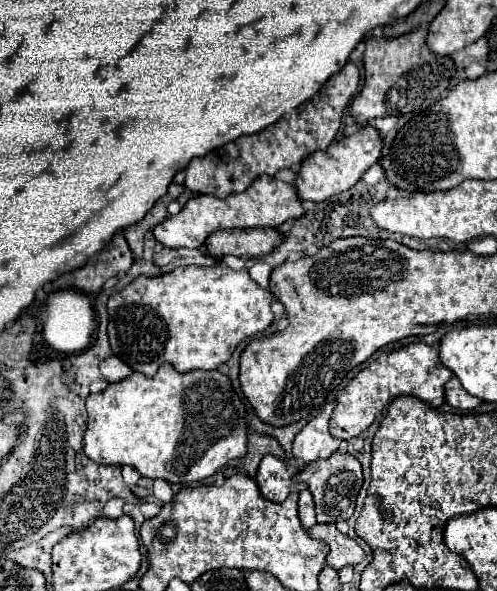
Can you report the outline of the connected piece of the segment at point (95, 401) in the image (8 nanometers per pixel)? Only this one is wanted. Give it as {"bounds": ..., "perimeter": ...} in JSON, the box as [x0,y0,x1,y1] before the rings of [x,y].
{"bounds":[84,364,252,486],"perimeter":[[[164,364],[164,366],[160,366],[160,372],[152,378],[146,378],[144,374],[134,372],[132,376],[128,376],[122,382],[108,384],[108,388],[104,392],[90,394],[88,400],[86,400],[86,410],[88,410],[88,428],[86,428],[86,436],[84,436],[84,454],[98,464],[130,464],[142,476],[152,478],[152,480],[162,478],[162,480],[168,480],[170,484],[188,486],[190,482],[198,482],[198,480],[204,480],[208,476],[212,476],[220,466],[224,466],[226,462],[230,462],[234,458],[242,458],[248,452],[248,426],[250,426],[248,414],[250,414],[252,406],[240,392],[234,390],[230,378],[224,376],[218,370],[192,370],[192,372],[180,374],[180,372],[176,372],[176,368],[172,368],[172,364]]]}

